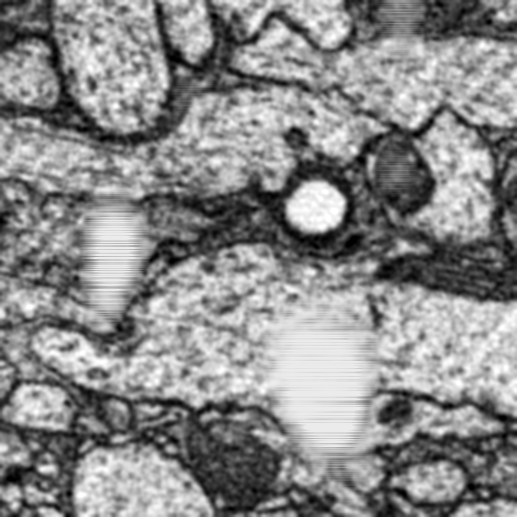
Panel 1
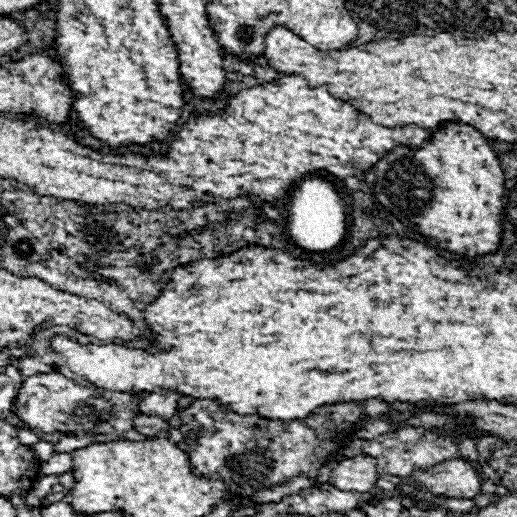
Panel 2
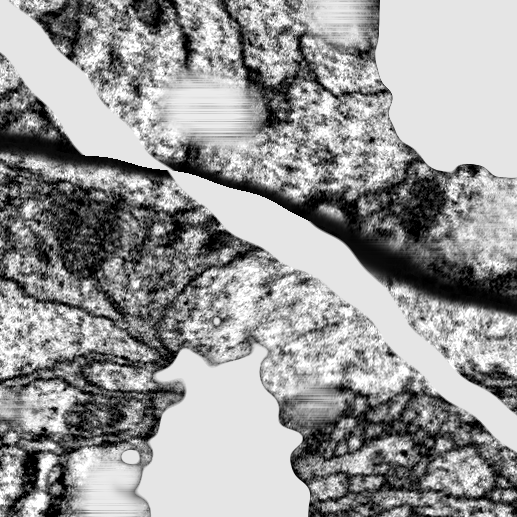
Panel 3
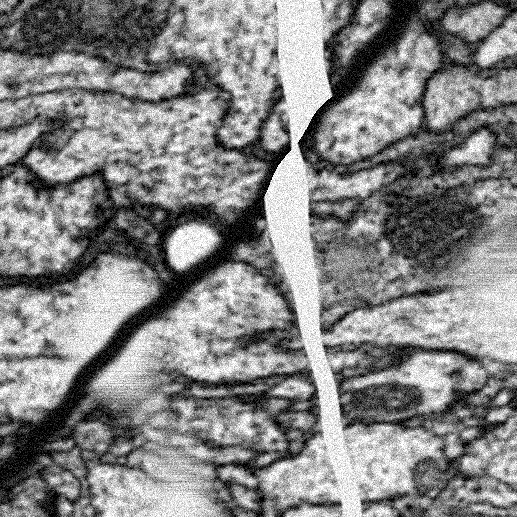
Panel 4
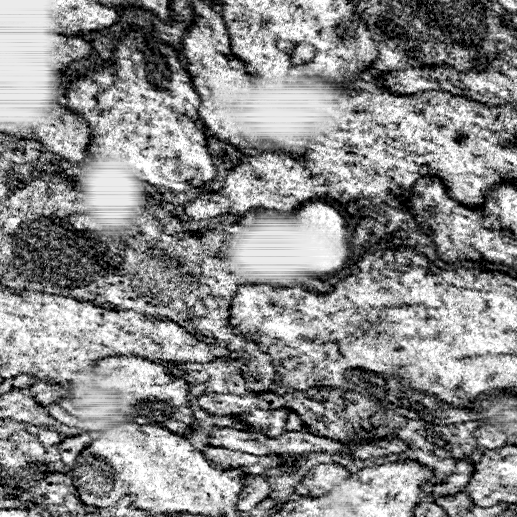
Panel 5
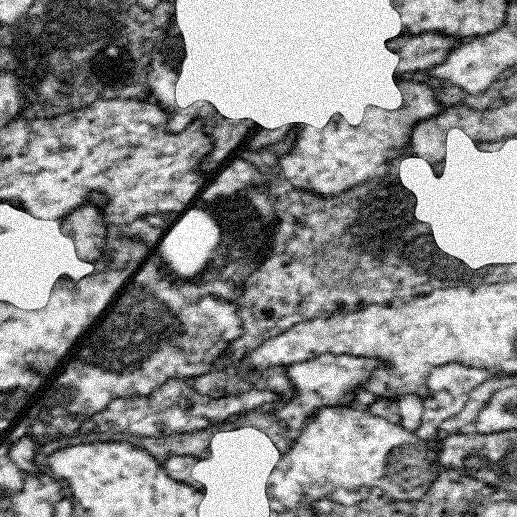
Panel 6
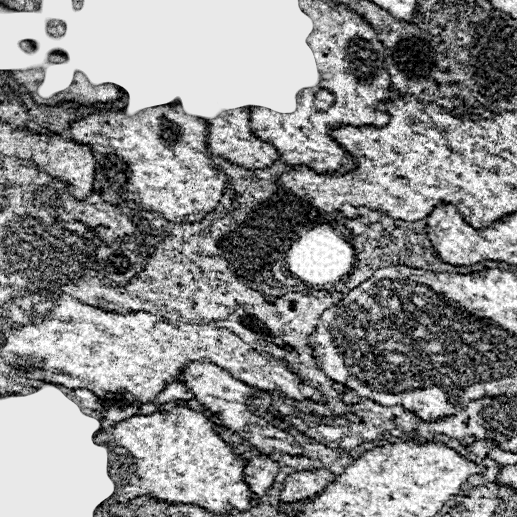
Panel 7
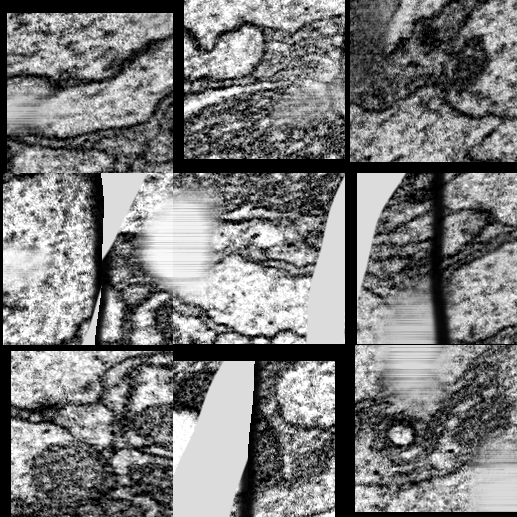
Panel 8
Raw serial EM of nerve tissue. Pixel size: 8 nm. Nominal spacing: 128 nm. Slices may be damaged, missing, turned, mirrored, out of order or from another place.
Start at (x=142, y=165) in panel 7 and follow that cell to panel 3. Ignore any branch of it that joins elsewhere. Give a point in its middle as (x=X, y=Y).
(x=129, y=50)

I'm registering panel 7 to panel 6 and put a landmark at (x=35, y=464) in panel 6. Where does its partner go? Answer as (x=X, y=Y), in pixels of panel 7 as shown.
(x=470, y=472)

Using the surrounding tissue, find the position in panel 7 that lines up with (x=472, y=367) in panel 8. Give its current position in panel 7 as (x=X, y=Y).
(x=55, y=196)

